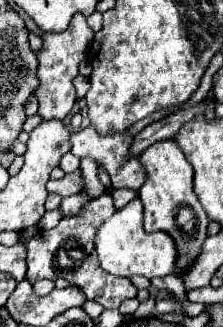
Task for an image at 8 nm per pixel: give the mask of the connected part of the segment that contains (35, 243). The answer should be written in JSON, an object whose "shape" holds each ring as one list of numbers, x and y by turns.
{"shape":[[109,193,89,201,77,215,69,215,63,217,61,223,49,231,37,231,27,243,27,281,35,283,39,279,67,279,71,285,79,287,87,299,101,303,105,309,115,309,121,305,121,301,125,299,133,299,137,295,137,289,133,287,133,283,129,279,121,279,115,275,105,273,99,263,97,263,97,255,95,255,95,233,99,229,99,225,103,225,105,219,109,219,115,213,115,205,113,205,113,197]]}

